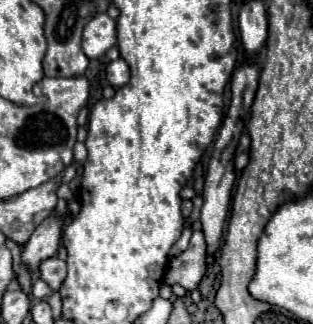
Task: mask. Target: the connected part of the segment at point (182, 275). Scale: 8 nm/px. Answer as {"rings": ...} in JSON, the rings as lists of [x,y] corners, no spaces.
{"rings":[[[200,230],[192,232],[190,246],[186,252],[182,252],[178,258],[170,260],[166,274],[164,274],[164,284],[174,286],[180,284],[188,292],[196,290],[202,276],[206,274],[206,242],[204,234]]]}

